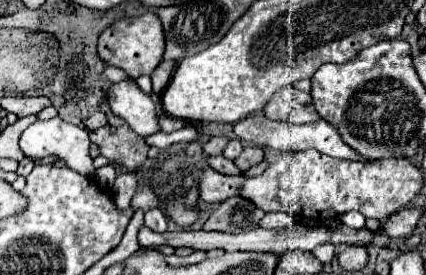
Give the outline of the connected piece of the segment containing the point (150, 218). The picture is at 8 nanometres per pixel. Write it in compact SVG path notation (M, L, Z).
M149 208L149 210L145 210L145 226L155 230L155 232L165 232L167 230L167 218L159 208Z

